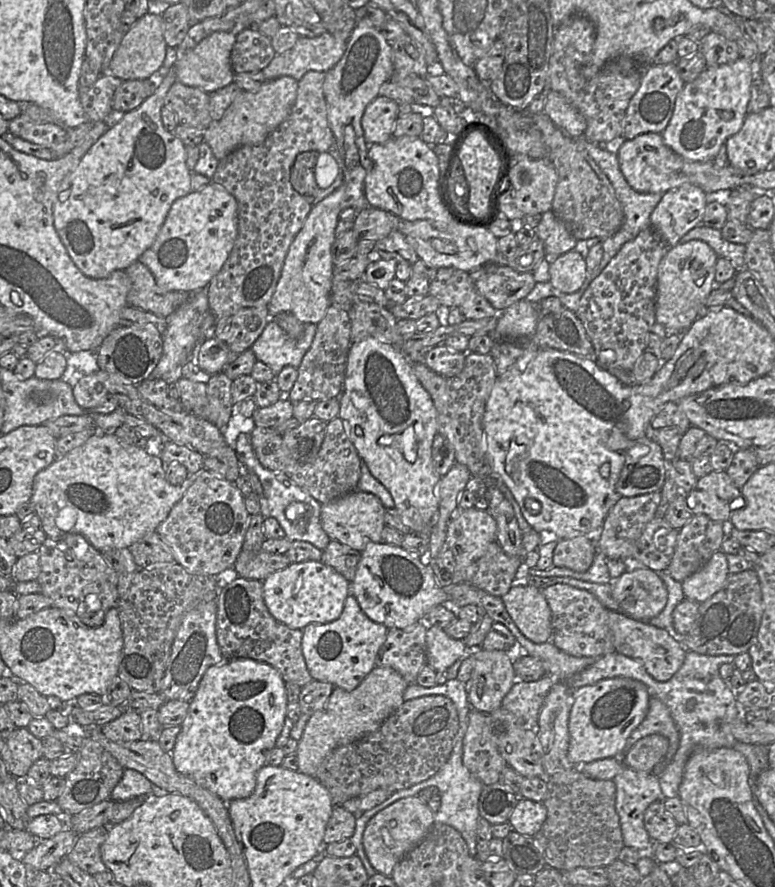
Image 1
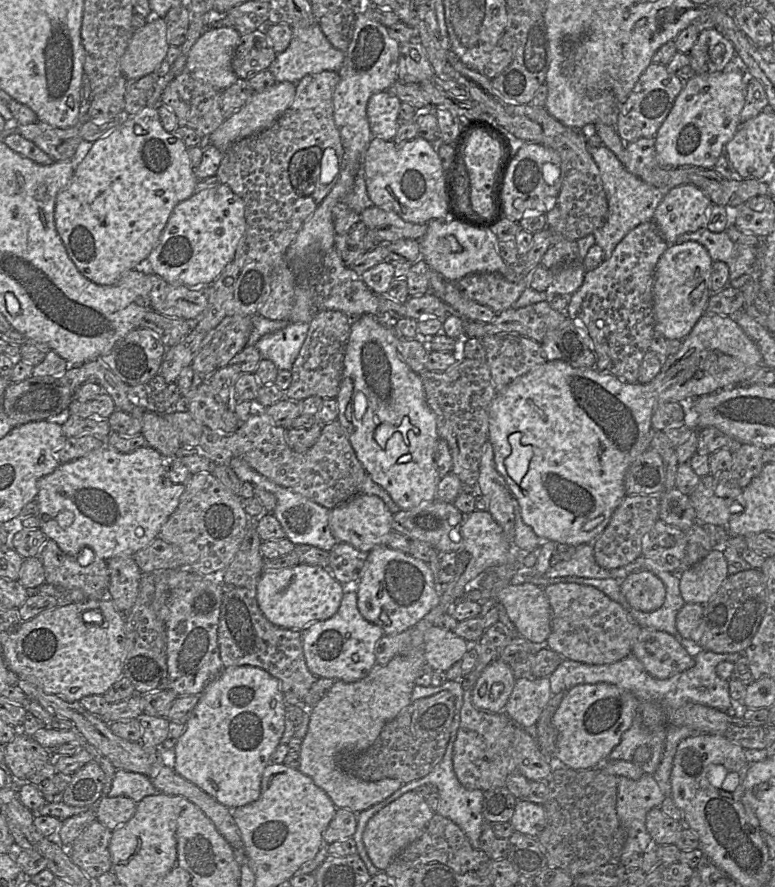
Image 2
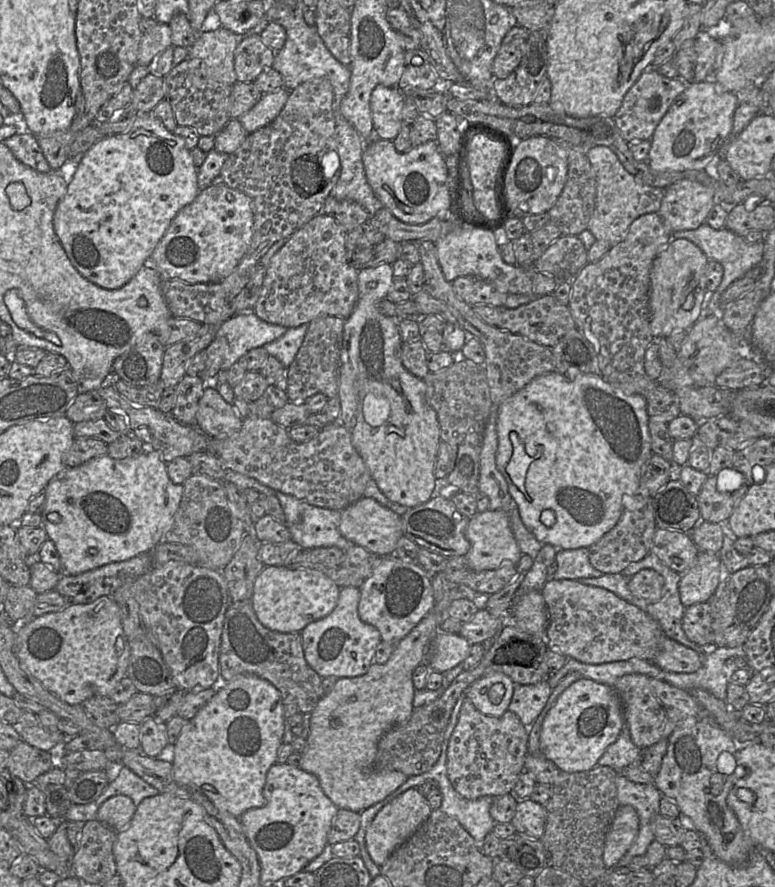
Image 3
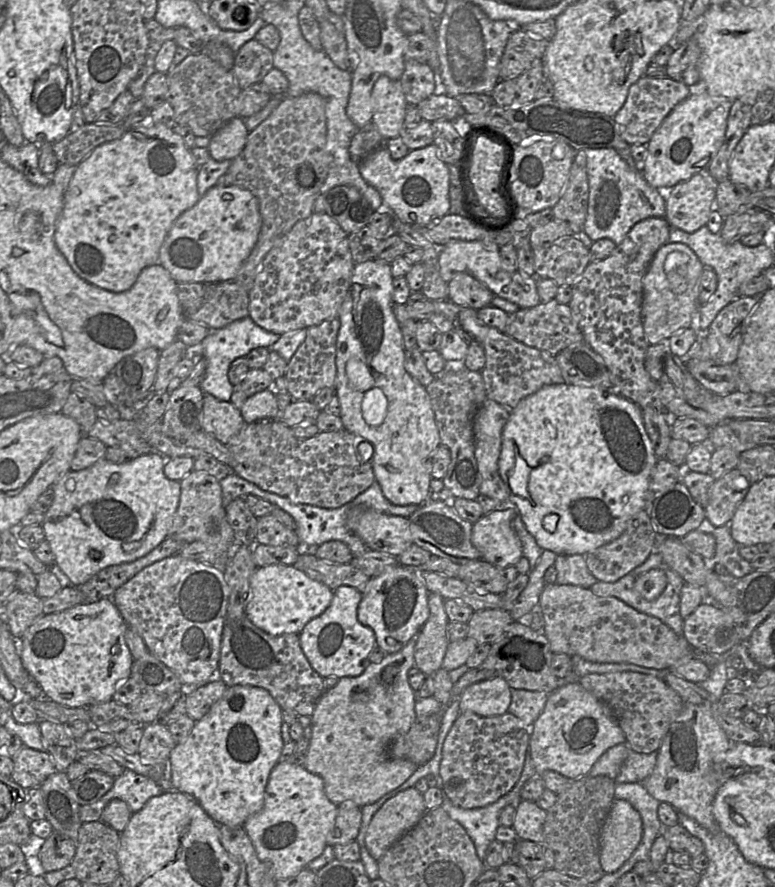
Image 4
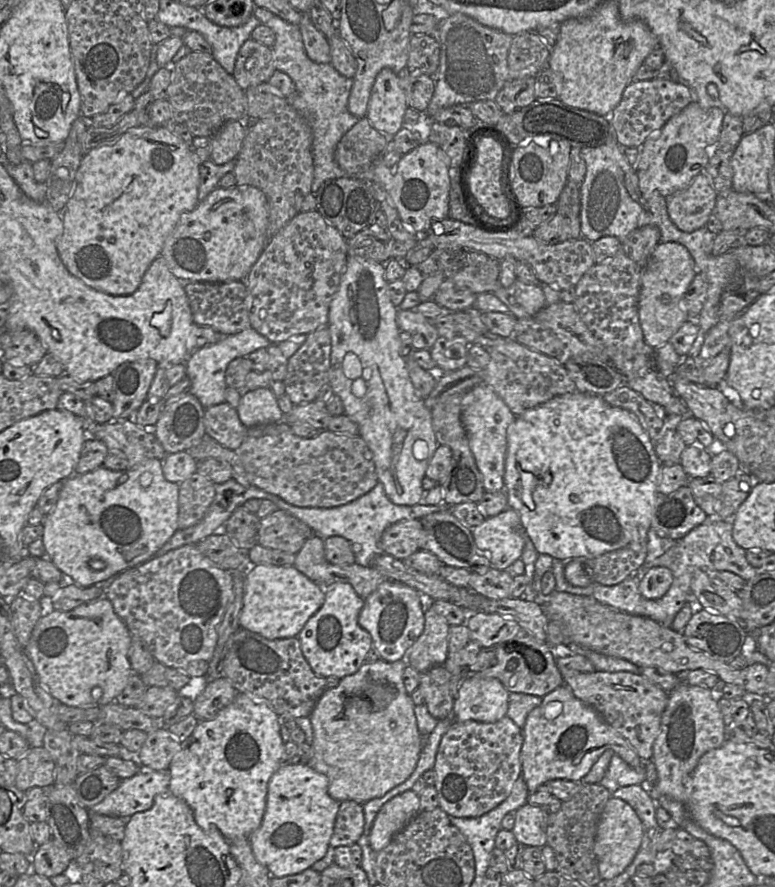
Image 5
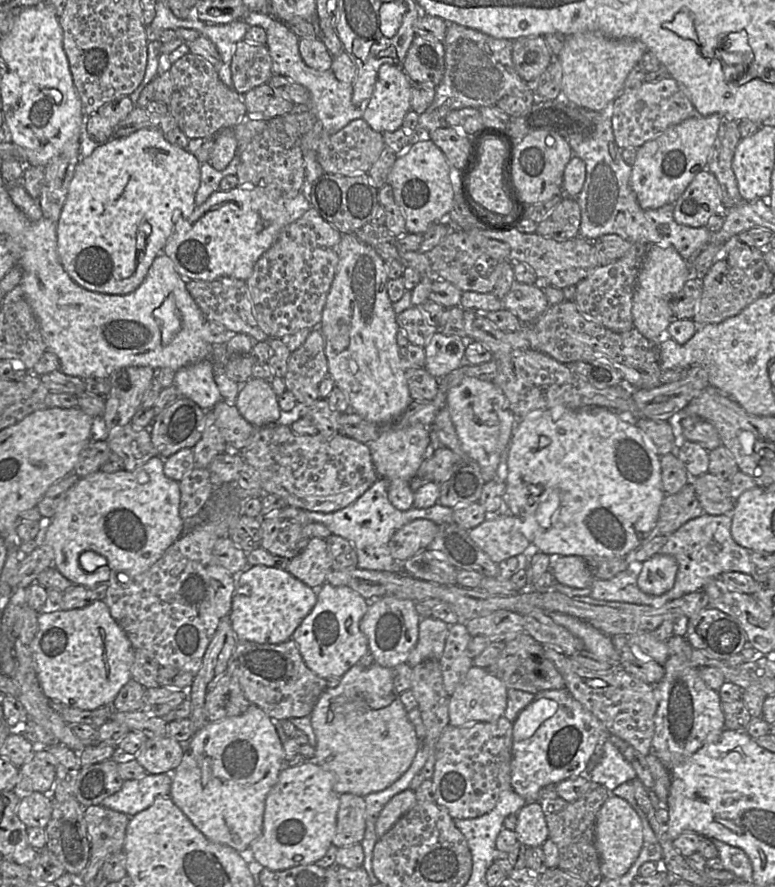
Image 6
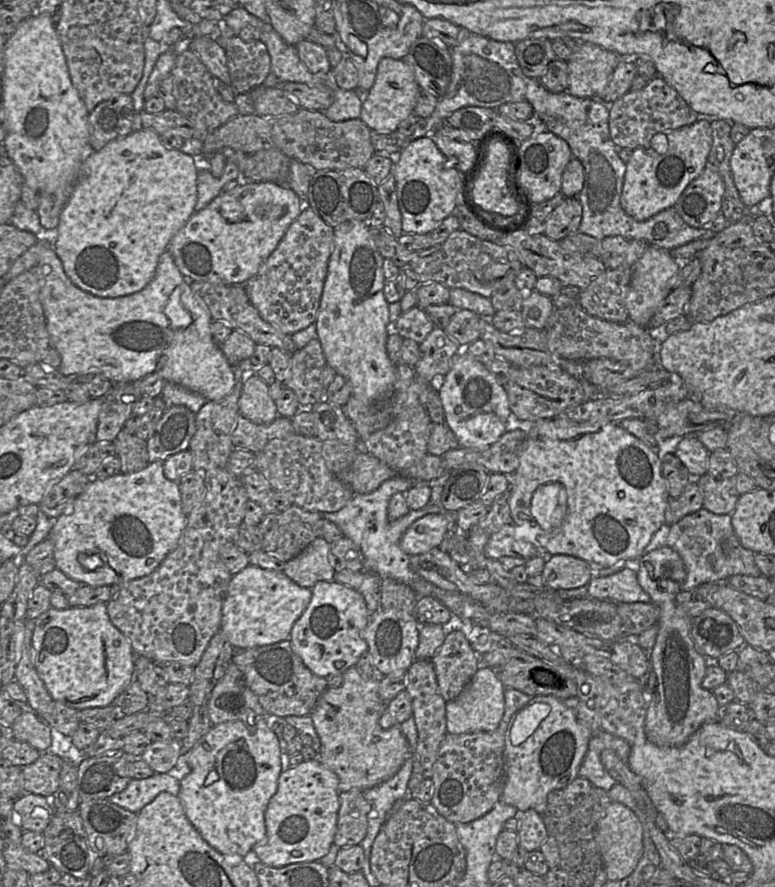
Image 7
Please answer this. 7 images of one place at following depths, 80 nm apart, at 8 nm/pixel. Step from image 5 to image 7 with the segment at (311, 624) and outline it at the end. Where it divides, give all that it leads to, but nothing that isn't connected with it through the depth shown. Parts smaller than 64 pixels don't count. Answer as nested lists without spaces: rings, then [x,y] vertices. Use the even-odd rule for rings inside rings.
[[[333,580],[317,582],[311,591],[312,597],[307,608],[290,632],[292,649],[313,674],[324,678],[343,675],[350,667],[355,666],[360,656],[368,650],[364,639],[364,630],[369,624],[365,600],[357,590]]]

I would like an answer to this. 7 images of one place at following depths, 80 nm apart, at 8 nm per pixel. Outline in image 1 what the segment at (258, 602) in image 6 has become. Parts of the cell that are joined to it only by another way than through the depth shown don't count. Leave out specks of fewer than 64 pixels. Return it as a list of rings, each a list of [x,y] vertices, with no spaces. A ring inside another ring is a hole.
[[[322,561],[291,563],[263,581],[263,599],[270,614],[291,629],[325,624],[338,619],[350,594],[350,582]]]

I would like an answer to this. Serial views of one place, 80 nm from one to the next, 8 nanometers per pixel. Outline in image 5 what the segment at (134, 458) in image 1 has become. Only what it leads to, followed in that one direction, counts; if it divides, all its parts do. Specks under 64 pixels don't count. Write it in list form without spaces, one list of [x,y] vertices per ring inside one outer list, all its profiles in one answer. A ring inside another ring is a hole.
[[[156,458],[124,471],[113,471],[102,466],[85,474],[73,474],[63,481],[55,508],[43,520],[42,541],[46,557],[81,587],[93,586],[147,562],[179,530],[179,492],[178,483],[165,479],[163,460]],[[145,472],[150,472],[153,477],[147,487],[139,482]]]

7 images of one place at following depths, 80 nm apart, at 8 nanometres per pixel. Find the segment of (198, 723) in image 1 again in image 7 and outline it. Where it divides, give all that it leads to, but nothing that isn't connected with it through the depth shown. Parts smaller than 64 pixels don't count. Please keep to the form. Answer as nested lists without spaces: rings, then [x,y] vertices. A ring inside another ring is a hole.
[[[265,715],[256,716],[253,725],[242,721],[212,725],[186,754],[180,755],[176,771],[187,763],[190,773],[180,780],[178,797],[188,820],[212,848],[244,858],[265,839],[265,812],[277,791],[281,752],[280,741],[267,726]]]

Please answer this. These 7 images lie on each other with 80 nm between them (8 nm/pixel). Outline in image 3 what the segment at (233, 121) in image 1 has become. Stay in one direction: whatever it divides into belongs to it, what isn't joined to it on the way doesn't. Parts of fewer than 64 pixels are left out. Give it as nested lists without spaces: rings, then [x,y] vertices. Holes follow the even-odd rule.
[[[285,87],[262,94],[259,101],[245,114],[237,118],[250,134],[271,123],[284,107],[290,91]]]

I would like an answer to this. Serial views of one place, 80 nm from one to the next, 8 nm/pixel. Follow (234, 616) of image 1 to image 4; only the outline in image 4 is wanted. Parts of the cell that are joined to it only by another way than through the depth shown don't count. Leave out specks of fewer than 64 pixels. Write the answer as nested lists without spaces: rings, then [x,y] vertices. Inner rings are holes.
[[[245,614],[238,619],[226,619],[218,669],[227,687],[264,688],[282,710],[290,709],[300,716],[311,716],[324,693],[324,678],[312,668],[304,655],[299,634],[271,636],[257,628]]]

